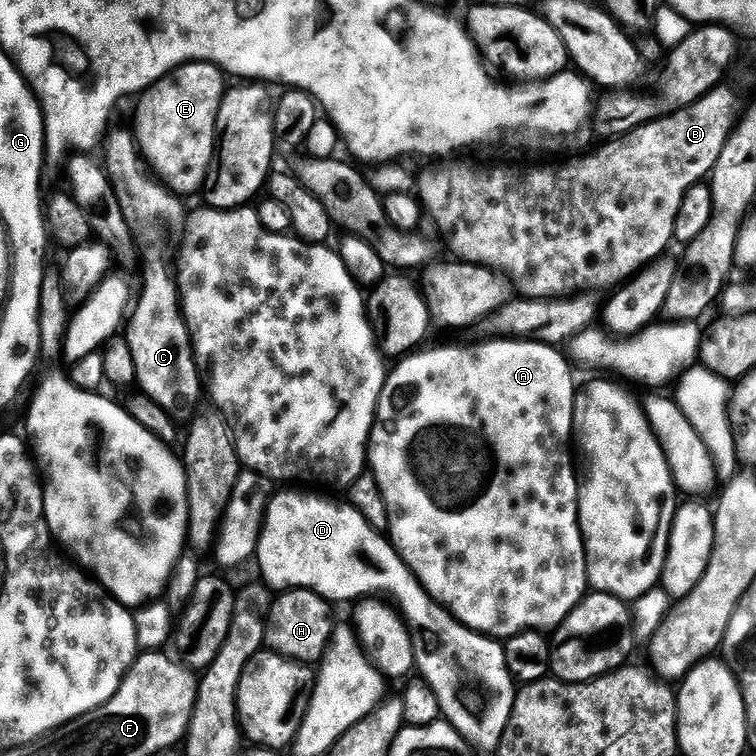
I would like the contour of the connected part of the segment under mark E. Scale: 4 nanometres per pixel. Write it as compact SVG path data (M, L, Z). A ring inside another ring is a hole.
M194 60L191 64L183 64L176 68L168 76L163 76L160 81L148 89L144 100L144 129L138 133L142 152L153 164L160 164L164 171L163 179L177 193L192 192L208 176L208 167L218 156L218 130L216 134L216 123L221 123L220 108L224 105L224 76L226 72L220 64L211 60Z

